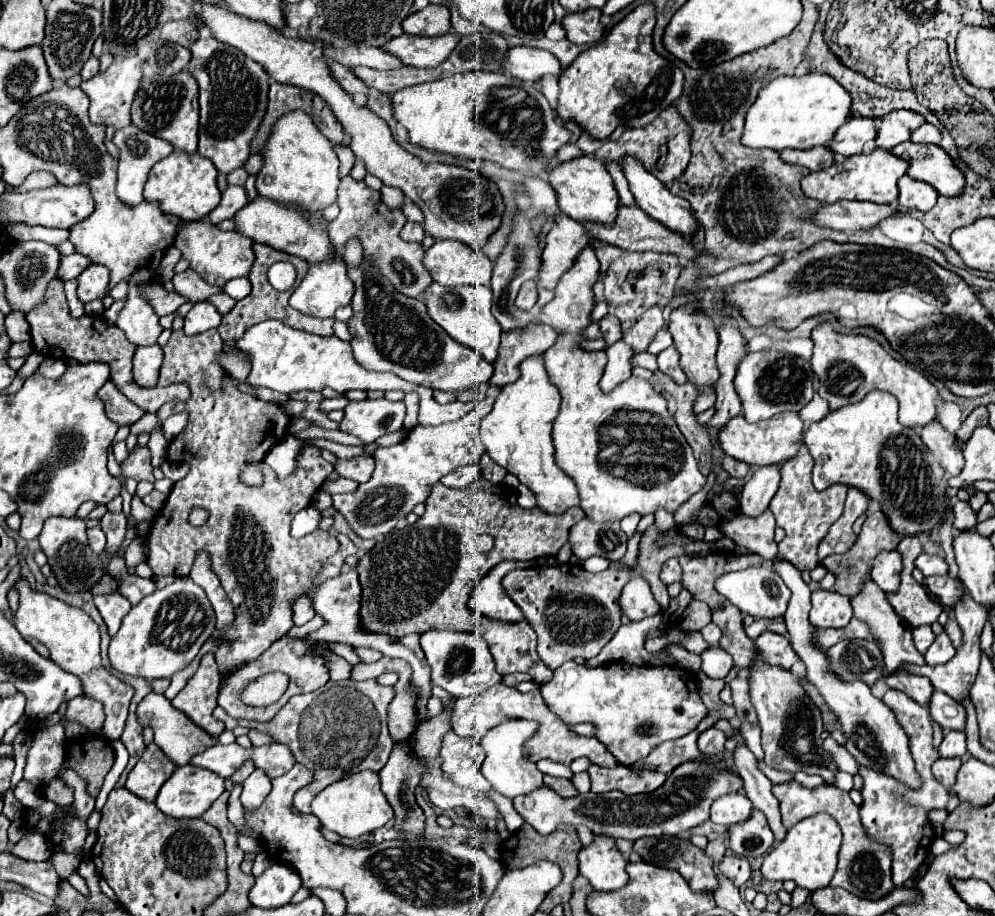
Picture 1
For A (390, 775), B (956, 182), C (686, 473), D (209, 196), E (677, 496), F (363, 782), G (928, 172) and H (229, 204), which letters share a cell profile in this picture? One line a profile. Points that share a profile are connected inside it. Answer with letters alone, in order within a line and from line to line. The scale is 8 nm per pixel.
A
B G
C E
D
F
H

